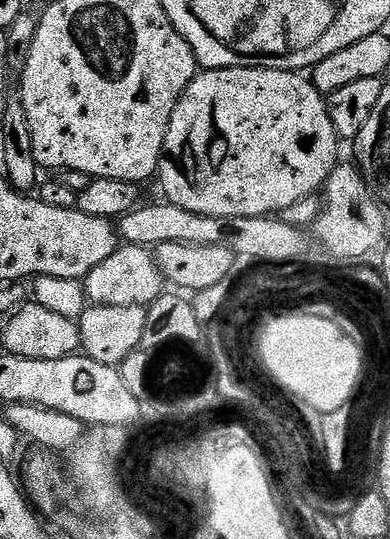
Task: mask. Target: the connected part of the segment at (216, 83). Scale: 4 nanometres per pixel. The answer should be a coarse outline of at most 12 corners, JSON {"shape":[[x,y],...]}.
{"shape":[[202,70],[157,181],[200,216],[318,194],[340,139],[309,77]]}

